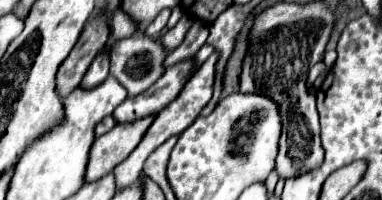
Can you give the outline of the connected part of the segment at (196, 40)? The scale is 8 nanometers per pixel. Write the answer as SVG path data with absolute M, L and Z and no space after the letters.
M192 22L192 26L190 26L190 32L186 34L186 38L184 38L184 42L176 48L176 50L172 50L170 54L168 54L168 58L166 58L166 66L172 66L172 64L176 64L178 60L186 60L188 56L194 56L200 48L202 48L202 44L206 42L206 38L208 38L208 28L202 24L202 22Z

